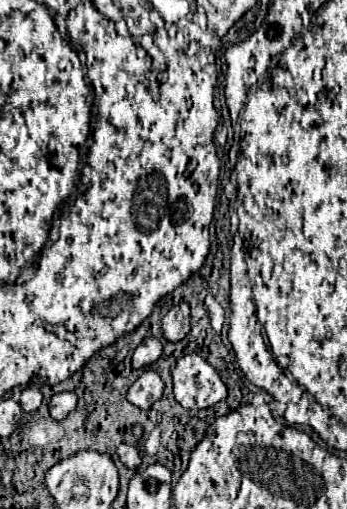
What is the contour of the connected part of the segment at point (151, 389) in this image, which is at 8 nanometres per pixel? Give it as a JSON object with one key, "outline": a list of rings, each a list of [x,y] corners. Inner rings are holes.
{"outline":[[[147,369],[131,385],[127,399],[139,409],[149,409],[157,399],[161,399],[161,395],[163,395],[163,381],[159,373],[153,369]]]}

